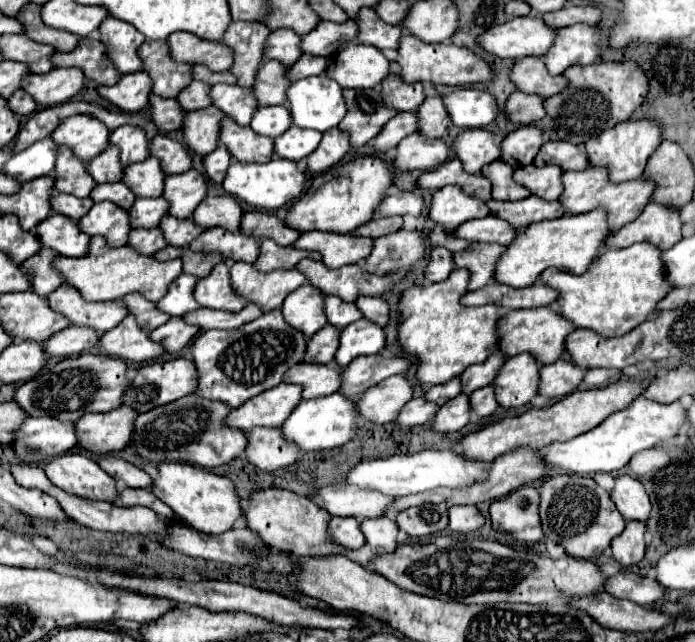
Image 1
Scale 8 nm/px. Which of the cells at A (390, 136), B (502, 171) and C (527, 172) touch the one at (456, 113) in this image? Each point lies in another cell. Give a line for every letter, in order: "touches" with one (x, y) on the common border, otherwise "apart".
A: apart
B: apart
C: apart

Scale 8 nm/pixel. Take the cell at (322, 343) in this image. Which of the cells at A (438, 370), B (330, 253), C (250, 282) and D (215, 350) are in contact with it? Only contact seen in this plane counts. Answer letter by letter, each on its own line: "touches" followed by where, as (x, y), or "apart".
A: apart
B: apart
C: apart
D: touches (305, 351)

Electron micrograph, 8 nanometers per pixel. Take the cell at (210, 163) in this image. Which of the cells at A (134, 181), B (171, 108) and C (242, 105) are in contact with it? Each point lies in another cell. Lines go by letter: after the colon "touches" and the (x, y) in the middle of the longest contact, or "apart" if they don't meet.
A: apart
B: apart
C: apart

